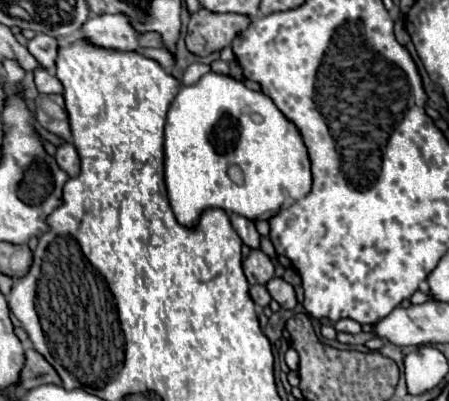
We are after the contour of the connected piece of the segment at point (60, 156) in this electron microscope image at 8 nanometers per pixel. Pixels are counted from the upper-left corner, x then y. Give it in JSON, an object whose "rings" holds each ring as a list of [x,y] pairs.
{"rings":[[[62,143],[58,149],[56,149],[56,163],[60,169],[64,169],[70,177],[76,177],[78,171],[80,171],[80,159],[78,159],[78,153],[74,149],[72,143]]]}

